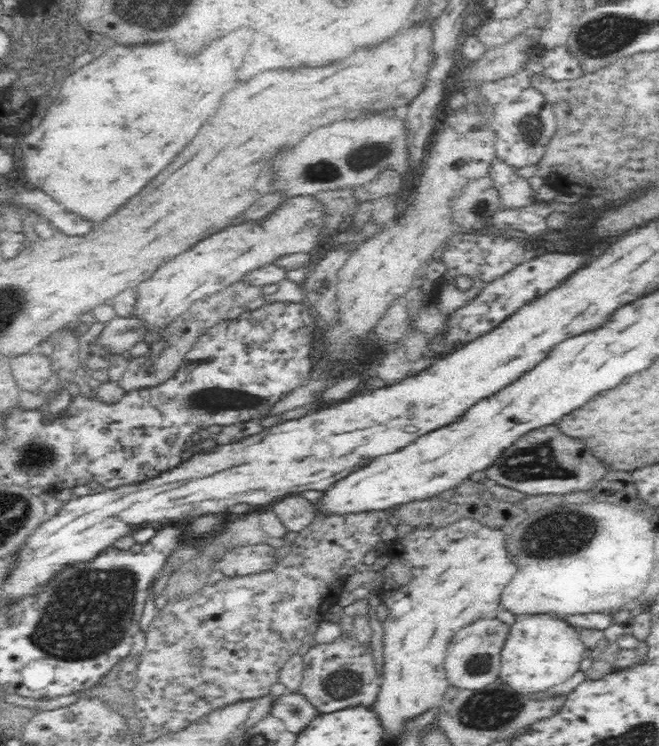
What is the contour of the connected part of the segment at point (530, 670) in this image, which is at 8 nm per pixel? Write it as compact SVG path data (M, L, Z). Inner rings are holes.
M536 614L536 616L522 616L522 618L507 618L516 620L510 626L508 638L501 650L498 681L506 682L508 686L520 694L528 696L544 696L560 688L552 688L556 684L566 682L570 676L580 671L580 664L588 652L584 652L585 643L580 634L564 622L565 618L556 618L550 614Z

